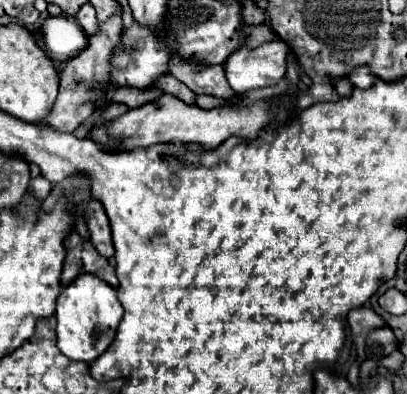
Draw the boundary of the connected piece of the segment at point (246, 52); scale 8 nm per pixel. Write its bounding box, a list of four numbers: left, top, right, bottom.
[226,41,288,93]

